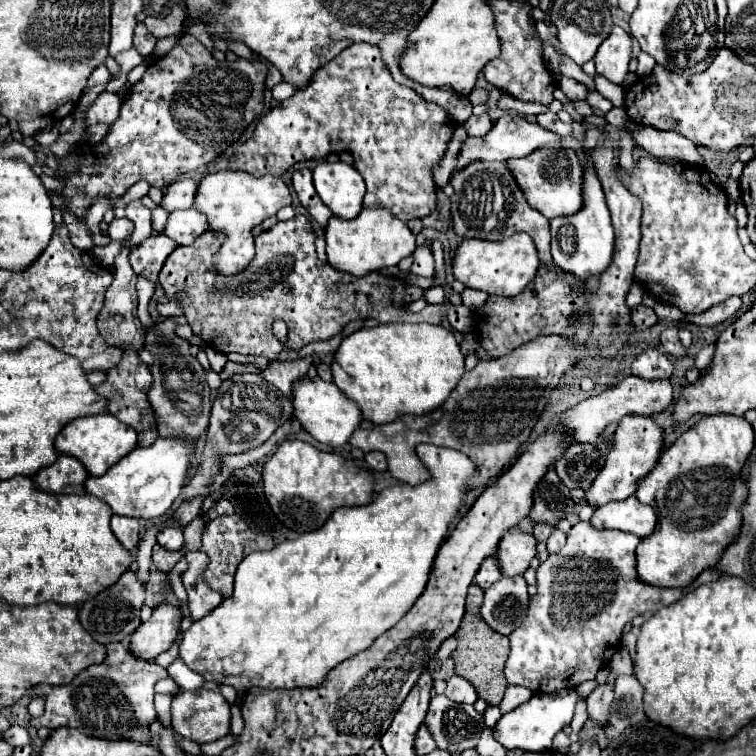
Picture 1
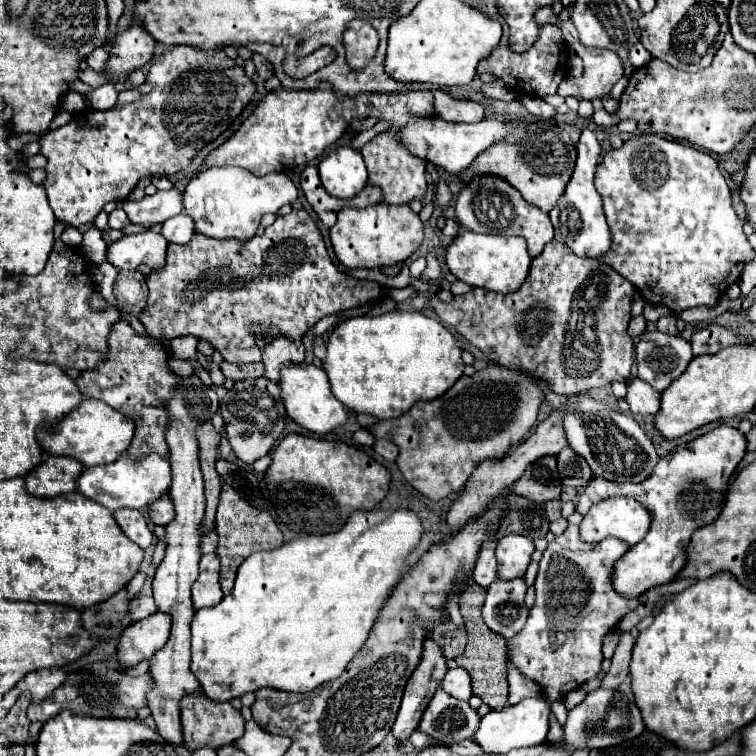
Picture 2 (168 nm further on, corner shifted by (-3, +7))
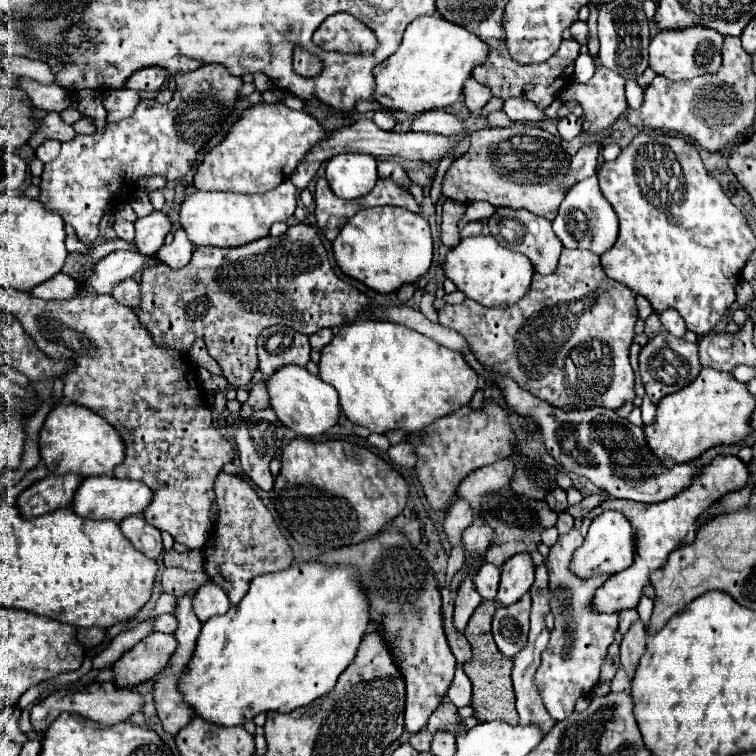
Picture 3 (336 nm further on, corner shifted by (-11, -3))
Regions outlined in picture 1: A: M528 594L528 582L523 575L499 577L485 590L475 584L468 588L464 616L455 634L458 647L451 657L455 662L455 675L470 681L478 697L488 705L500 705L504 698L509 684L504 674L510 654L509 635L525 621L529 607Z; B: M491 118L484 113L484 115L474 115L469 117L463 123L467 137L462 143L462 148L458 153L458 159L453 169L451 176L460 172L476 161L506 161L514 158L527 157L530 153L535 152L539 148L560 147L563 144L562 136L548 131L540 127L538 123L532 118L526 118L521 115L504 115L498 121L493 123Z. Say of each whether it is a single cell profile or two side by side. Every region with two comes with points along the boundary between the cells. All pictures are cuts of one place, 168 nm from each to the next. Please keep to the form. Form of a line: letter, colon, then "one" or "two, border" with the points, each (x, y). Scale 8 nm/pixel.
A: two, border (484, 590), (478, 615), (493, 630), (508, 636)
B: two, border (493, 123), (486, 134), (482, 136), (467, 136)

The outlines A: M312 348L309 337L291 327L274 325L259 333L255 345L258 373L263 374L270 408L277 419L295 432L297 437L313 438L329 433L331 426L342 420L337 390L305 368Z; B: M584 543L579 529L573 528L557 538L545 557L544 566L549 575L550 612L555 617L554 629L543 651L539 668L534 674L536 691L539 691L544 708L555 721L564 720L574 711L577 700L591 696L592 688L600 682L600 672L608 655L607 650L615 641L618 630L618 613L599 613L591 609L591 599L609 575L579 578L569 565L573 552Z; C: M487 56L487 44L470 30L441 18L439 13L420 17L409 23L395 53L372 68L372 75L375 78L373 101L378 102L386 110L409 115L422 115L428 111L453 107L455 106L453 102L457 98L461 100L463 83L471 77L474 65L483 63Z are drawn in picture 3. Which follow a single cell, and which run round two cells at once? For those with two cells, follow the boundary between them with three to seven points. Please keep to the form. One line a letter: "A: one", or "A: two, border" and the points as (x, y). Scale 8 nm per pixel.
A: two, border (304, 367), (287, 364), (277, 368), (265, 378)
B: one
C: one

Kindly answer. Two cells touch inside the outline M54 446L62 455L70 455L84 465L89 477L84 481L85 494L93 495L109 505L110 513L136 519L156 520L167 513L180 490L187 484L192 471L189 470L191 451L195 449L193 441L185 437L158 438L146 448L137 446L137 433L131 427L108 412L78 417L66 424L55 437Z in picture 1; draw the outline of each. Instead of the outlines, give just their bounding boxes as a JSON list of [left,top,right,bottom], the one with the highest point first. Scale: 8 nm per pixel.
[[54,412,137,477],[84,437,195,520]]

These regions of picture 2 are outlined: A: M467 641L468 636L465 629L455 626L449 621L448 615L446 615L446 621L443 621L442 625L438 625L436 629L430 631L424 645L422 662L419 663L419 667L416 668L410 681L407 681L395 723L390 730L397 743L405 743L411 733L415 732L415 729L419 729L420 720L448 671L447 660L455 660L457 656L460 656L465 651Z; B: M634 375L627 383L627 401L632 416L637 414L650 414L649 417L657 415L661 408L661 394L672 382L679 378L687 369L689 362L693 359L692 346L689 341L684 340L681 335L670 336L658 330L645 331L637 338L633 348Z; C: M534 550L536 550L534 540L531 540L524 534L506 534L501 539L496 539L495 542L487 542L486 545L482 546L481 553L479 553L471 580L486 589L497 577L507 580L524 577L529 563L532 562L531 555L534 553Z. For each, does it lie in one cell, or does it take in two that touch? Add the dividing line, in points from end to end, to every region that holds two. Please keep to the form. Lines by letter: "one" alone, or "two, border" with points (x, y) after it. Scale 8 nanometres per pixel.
A: two, border (428, 636), (438, 646), (446, 661)
B: two, border (633, 375), (644, 379), (661, 393)
C: two, border (495, 542), (496, 559), (497, 576)

